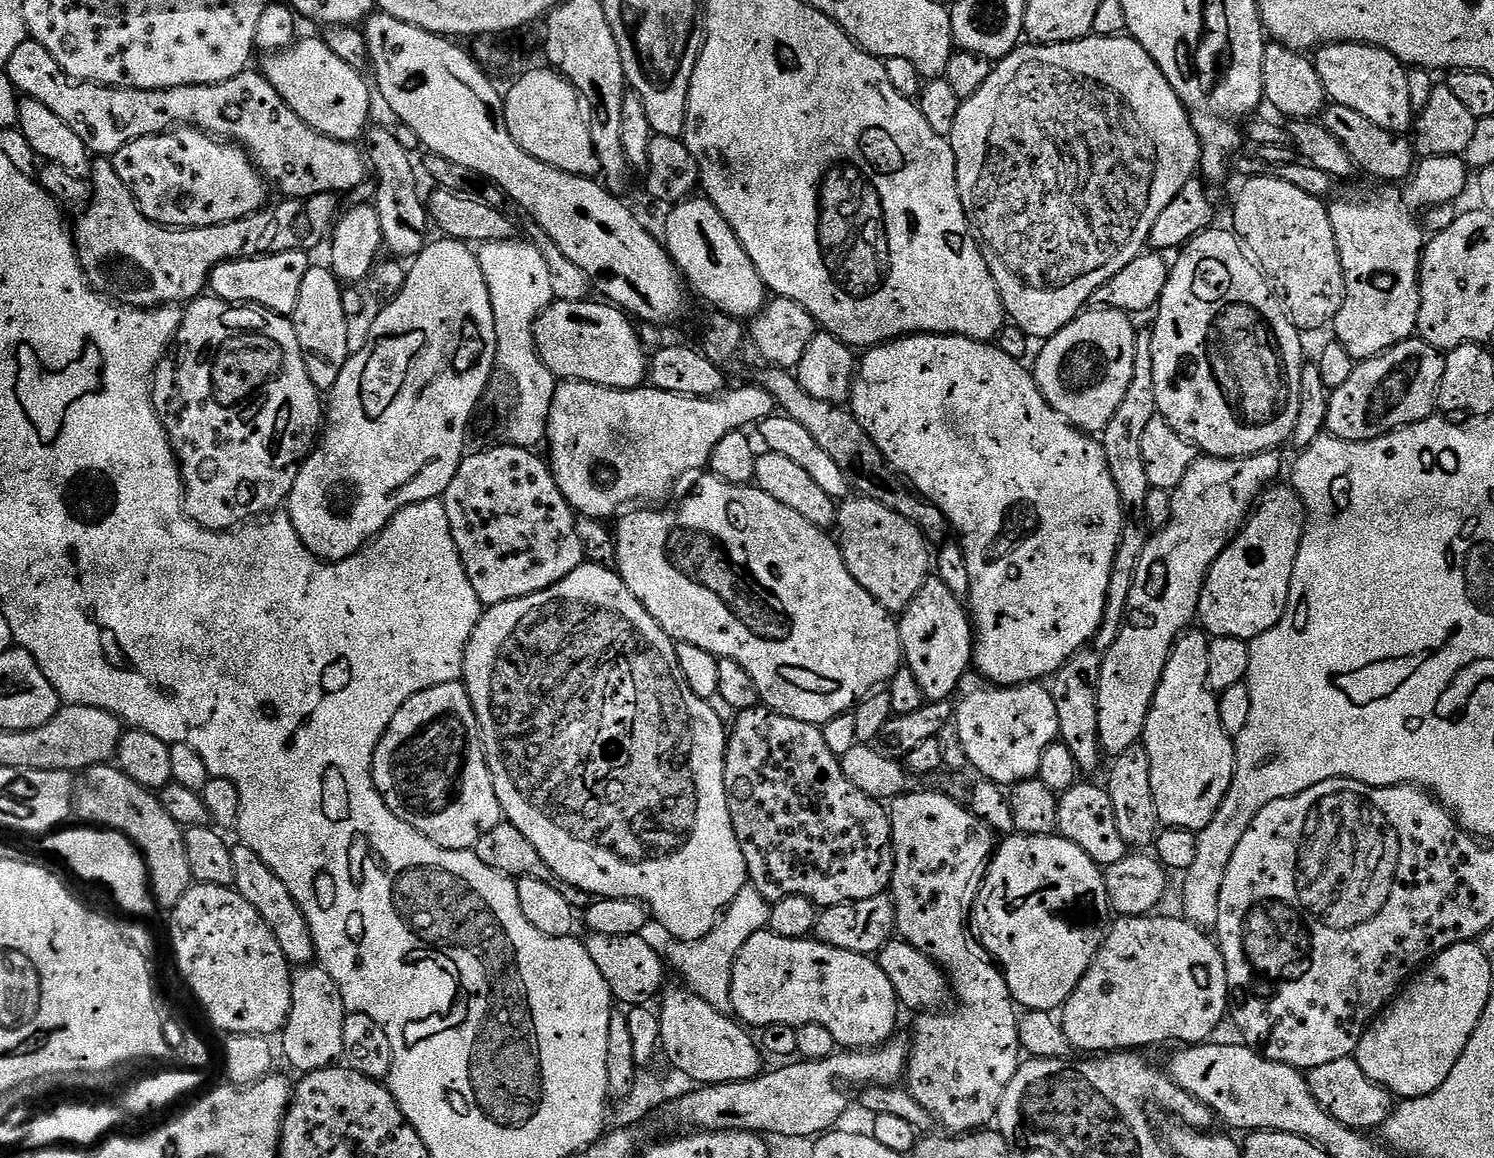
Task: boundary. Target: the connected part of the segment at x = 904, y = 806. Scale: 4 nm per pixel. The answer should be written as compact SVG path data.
M909 790L904 793L902 796L897 796L895 800L891 801L890 804L890 819L892 822L892 853L894 854L894 874L892 875L892 887L890 889L890 895L892 901L894 902L894 906L896 907L896 932L898 933L899 939L904 940L910 946L914 946L918 950L922 950L922 954L926 954L932 961L943 970L944 975L947 976L948 982L950 985L950 992L951 995L954 997L956 996L956 1000L960 1003L960 1008L952 1008L949 1012L944 1012L945 1010L928 1010L925 1011L923 1014L917 1015L920 1016L916 1020L916 1025L912 1028L912 1036L910 1035L910 1051L908 1053L908 1059L906 1061L906 1089L909 1095L911 1095L914 1099L917 1100L918 1105L925 1108L926 1111L929 1112L930 1116L932 1117L933 1121L937 1125L939 1123L942 1127L941 1129L947 1130L949 1133L952 1134L971 1134L977 1130L984 1130L989 1127L996 1119L996 1111L998 1110L998 1102L1002 1102L1002 1094L1006 1094L1006 1086L1010 1086L1010 1078L1014 1078L1014 1074L1017 1070L1020 1069L1020 1065L1022 1063L1022 1049L1020 1047L1020 1035L1018 1034L1018 1026L1020 1025L1018 1019L1018 1005L1015 1000L1013 1000L1012 995L1010 994L1010 990L1008 989L1008 983L1006 982L1006 978L1004 977L1003 971L994 963L991 956L985 954L983 951L978 950L977 945L974 943L972 945L972 940L968 937L968 928L970 932L970 921L973 919L973 906L974 902L976 901L977 895L979 894L980 886L984 881L984 875L988 872L988 865L994 855L994 840L992 844L992 836L994 836L993 829L988 826L988 824L984 823L979 817L975 815L975 813L969 810L967 807L964 808L962 805L959 804L958 801L955 800L952 796L947 796L944 792L916 792L917 790Z

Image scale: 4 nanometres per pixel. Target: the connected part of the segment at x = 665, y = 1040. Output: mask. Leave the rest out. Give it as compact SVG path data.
M687 987L665 991L659 1001L661 1036L659 1047L671 1067L690 1074L700 1086L733 1084L752 1080L762 1071L761 1049L757 1041L748 1037L749 1029L729 1013L719 1012L710 1002L698 998Z

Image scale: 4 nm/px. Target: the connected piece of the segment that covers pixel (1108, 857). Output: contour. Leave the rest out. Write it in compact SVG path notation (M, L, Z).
M1077 782L1070 790L1059 793L1056 823L1059 835L1086 850L1095 864L1107 866L1122 862L1122 858L1129 855L1130 846L1118 832L1118 818L1114 818L1114 802L1110 802L1107 787L1084 783Z

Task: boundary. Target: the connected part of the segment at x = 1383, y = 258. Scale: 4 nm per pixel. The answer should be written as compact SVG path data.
M1425 156L1417 163L1414 175L1403 187L1380 186L1377 192L1356 192L1352 200L1333 199L1333 204L1327 205L1346 282L1342 310L1338 310L1334 321L1335 339L1344 347L1346 354L1352 356L1353 361L1381 356L1396 344L1413 339L1420 317L1420 257L1424 255L1426 243L1426 233L1418 216L1416 220L1416 211L1419 208L1427 210L1433 204L1459 201L1468 184L1468 175L1470 169L1460 156Z

